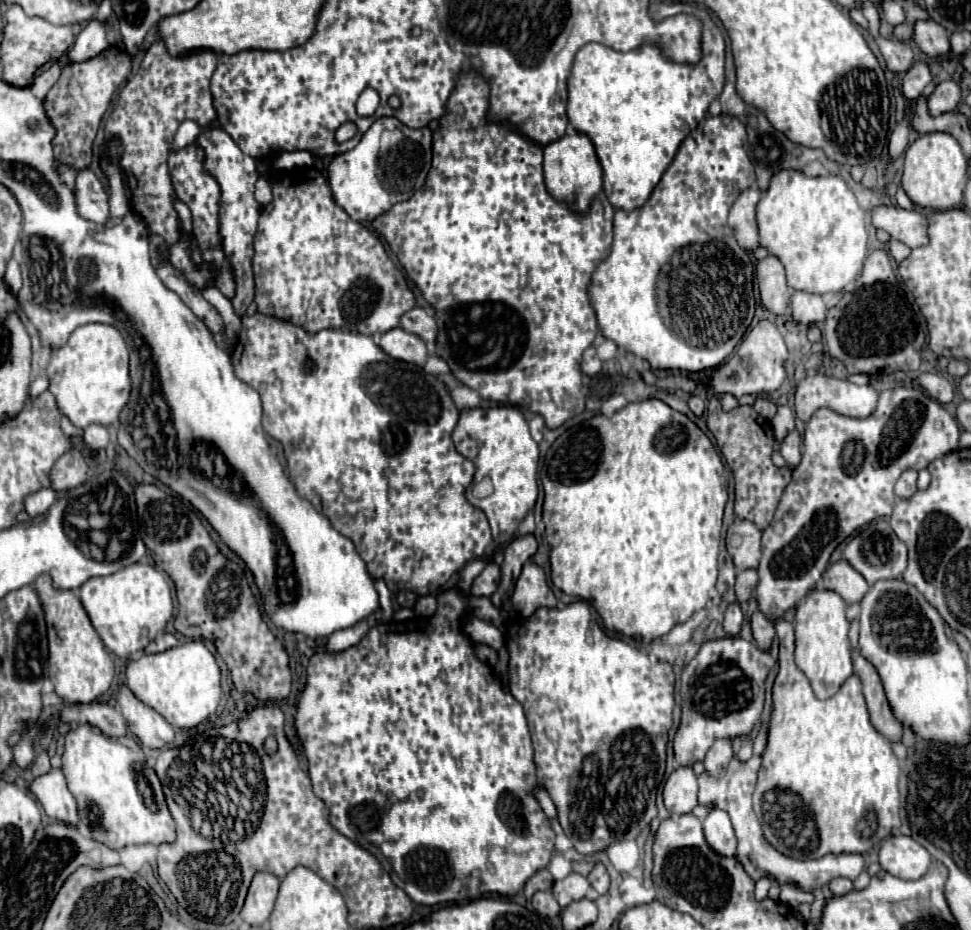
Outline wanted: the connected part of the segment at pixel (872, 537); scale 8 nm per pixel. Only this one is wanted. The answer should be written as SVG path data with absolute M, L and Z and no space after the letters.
M877 520L871 526L867 526L861 534L857 534L843 552L845 560L859 572L869 584L875 584L881 578L901 578L901 574L907 568L907 548L905 544L895 536L887 520Z

